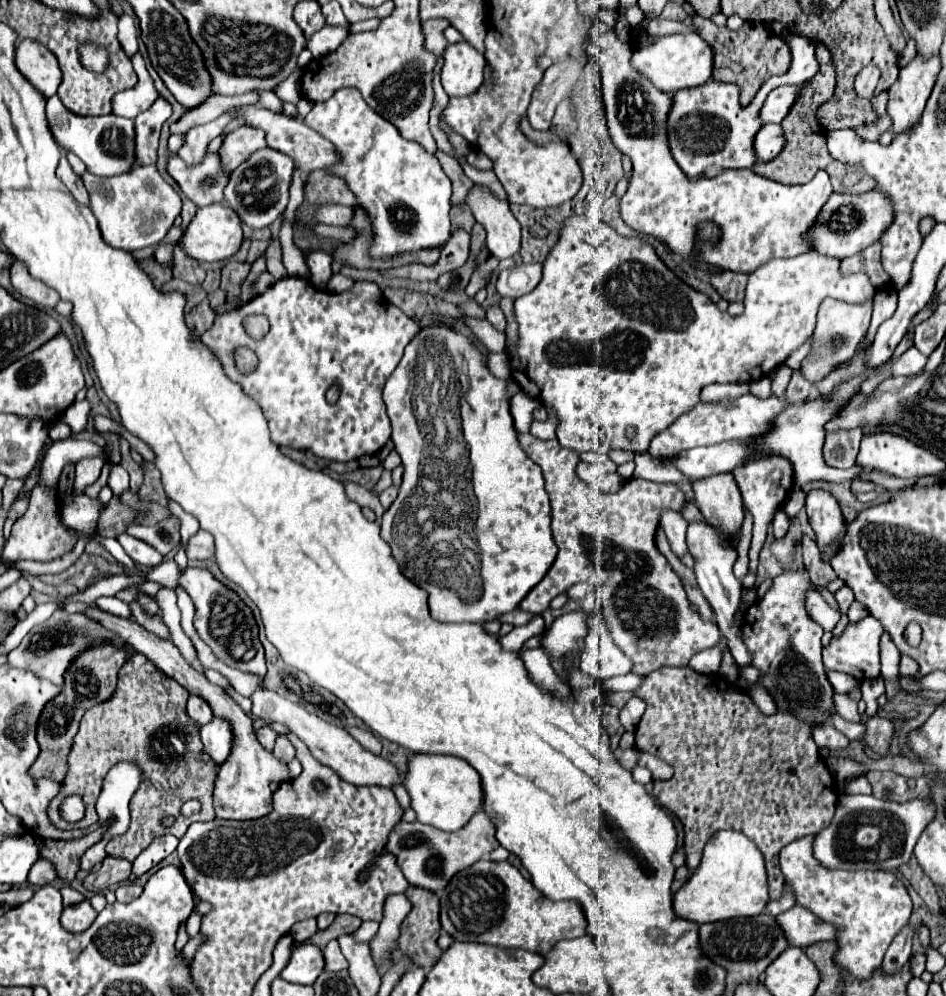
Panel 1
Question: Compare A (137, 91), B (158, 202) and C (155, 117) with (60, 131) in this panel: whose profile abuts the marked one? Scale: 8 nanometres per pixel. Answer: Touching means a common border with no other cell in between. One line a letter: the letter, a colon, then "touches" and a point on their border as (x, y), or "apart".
A: touches (121, 116)
B: touches (109, 175)
C: touches (134, 143)

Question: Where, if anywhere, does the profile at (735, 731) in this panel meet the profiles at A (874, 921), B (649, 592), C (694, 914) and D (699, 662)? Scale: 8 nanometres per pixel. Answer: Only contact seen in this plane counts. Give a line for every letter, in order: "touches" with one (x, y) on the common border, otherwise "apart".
A: touches (782, 848)
B: touches (666, 666)
C: touches (747, 838)
D: touches (702, 672)

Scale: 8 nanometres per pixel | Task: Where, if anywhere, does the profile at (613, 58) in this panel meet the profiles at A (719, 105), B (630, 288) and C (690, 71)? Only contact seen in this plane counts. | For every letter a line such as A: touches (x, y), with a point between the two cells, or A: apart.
A: touches (667, 139)
B: touches (776, 258)
C: touches (644, 78)

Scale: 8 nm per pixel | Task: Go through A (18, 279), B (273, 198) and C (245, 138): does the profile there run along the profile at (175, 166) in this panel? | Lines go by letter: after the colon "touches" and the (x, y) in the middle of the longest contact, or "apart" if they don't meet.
A: apart
B: touches (224, 188)
C: touches (220, 165)

